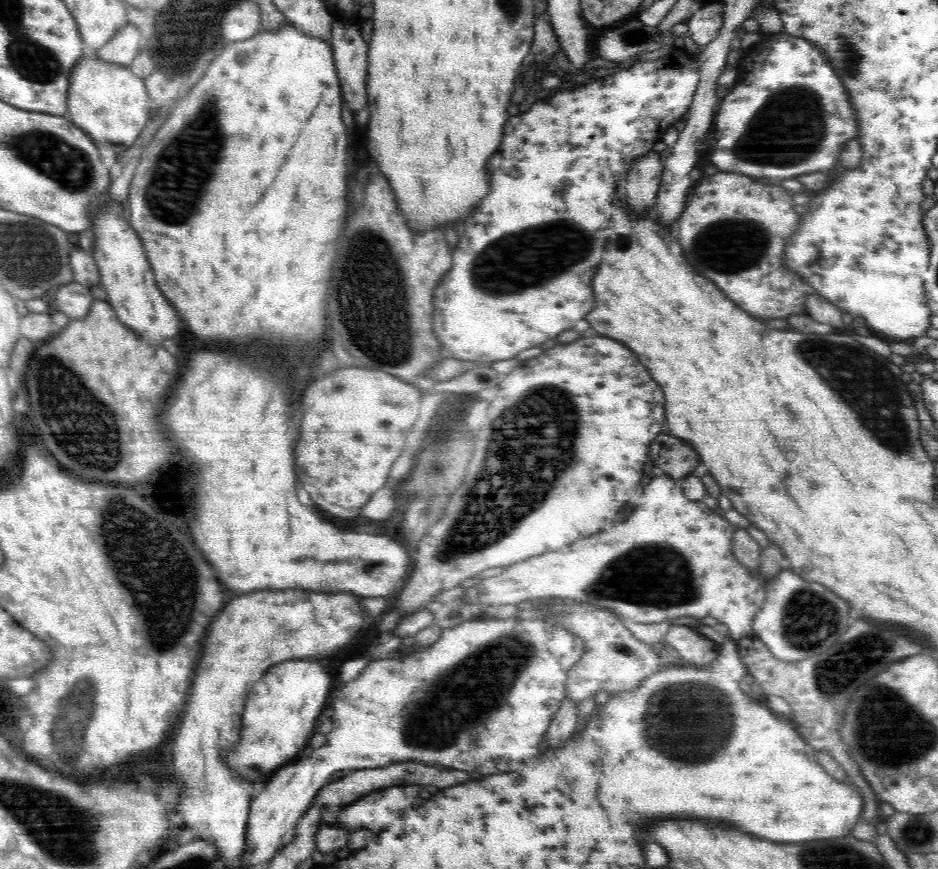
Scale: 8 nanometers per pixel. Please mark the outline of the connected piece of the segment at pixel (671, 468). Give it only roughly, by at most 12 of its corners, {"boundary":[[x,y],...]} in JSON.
{"boundary":[[658,434],[650,470],[681,481],[698,454],[680,438]]}

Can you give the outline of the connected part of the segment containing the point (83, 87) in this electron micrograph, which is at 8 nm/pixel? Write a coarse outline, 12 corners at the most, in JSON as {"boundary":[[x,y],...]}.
{"boundary":[[82,58],[70,120],[117,153],[155,112],[129,66]]}

